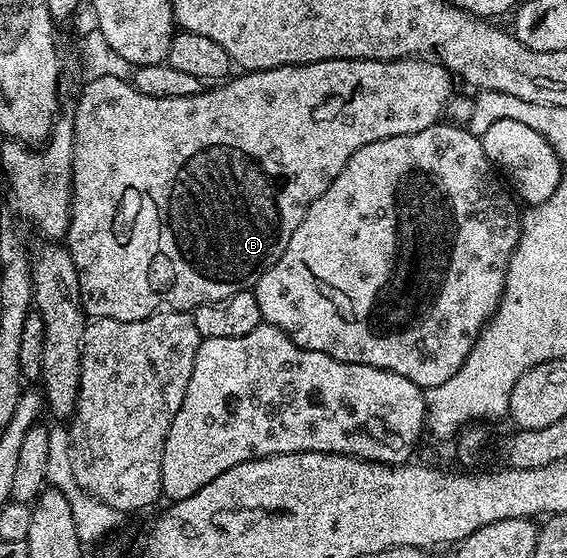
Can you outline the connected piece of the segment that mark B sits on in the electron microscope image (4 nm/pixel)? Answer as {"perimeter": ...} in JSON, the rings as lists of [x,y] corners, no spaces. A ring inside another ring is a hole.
{"perimeter":[[[414,57],[412,59],[332,59],[331,61],[319,61],[318,63],[296,63],[295,65],[283,65],[275,69],[263,69],[262,71],[247,71],[238,74],[238,79],[230,78],[220,85],[213,85],[210,91],[205,91],[202,95],[169,95],[162,93],[159,97],[147,97],[139,89],[133,86],[128,78],[119,77],[99,77],[98,80],[88,80],[81,91],[81,96],[77,99],[77,108],[71,112],[73,120],[73,132],[75,141],[73,142],[73,208],[69,218],[69,232],[63,237],[69,249],[71,261],[75,261],[75,269],[79,273],[79,293],[83,297],[86,316],[93,319],[114,319],[115,321],[143,321],[152,315],[158,315],[161,311],[187,311],[192,312],[193,308],[210,303],[211,301],[223,301],[240,291],[248,291],[256,287],[259,277],[279,261],[279,257],[287,249],[287,241],[291,241],[291,233],[299,229],[299,221],[307,213],[307,209],[317,200],[321,194],[343,173],[343,165],[351,161],[351,157],[363,145],[371,145],[375,141],[383,141],[387,137],[403,137],[411,133],[419,133],[423,129],[432,127],[434,123],[442,118],[441,110],[449,103],[449,98],[453,95],[454,76],[442,63],[434,61],[429,57]]]}

